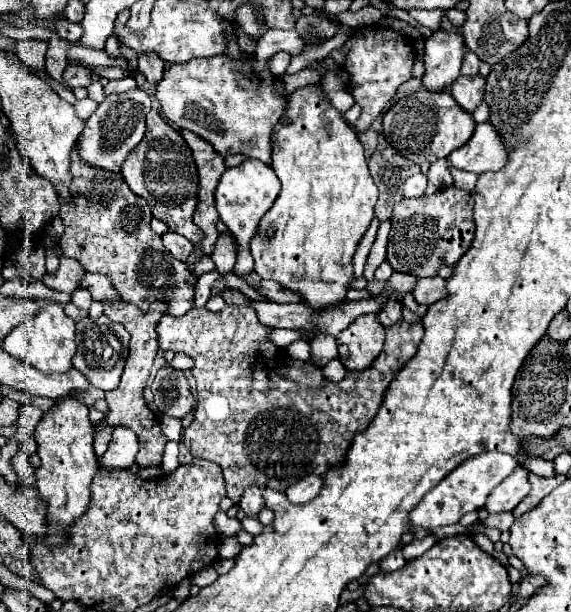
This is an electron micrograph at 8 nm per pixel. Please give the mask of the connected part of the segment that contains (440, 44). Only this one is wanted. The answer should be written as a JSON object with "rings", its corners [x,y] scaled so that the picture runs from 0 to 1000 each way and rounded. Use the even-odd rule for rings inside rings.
{"rings":[[[762,52],[751,65],[744,65],[744,121],[737,124],[741,144],[751,150],[772,150],[786,144],[804,124],[814,85],[818,75],[804,52]]]}

